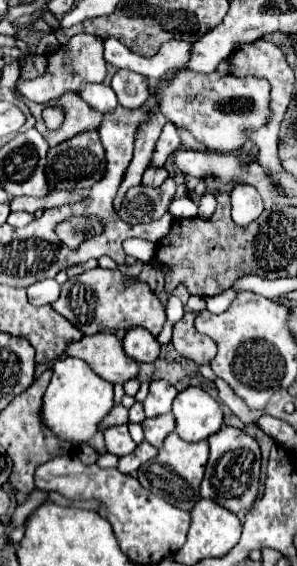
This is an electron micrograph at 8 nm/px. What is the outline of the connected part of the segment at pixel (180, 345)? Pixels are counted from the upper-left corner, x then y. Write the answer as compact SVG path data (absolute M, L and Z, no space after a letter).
M194 313L174 323L172 335L174 335L176 351L186 359L196 361L198 365L208 365L218 351L216 343L210 337L204 337L194 329Z

